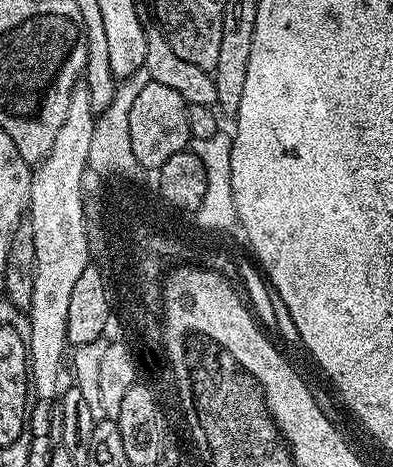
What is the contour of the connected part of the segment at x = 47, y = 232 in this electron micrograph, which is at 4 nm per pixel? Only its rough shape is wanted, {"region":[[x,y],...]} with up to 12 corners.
{"region":[[77,87],[27,215],[35,399],[55,401],[70,293],[91,263],[80,184],[96,118]]}

